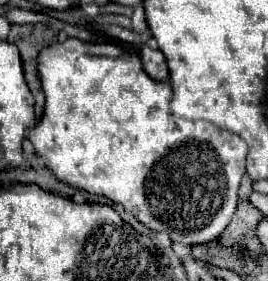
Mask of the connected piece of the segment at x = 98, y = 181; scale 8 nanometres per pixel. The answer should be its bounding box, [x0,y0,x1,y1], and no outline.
[28,39,246,247]

